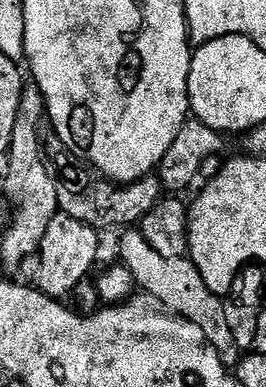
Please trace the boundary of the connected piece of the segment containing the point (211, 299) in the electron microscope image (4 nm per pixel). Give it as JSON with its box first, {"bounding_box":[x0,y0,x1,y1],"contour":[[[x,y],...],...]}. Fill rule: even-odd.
{"bounding_box":[120,230,243,366],"contour":[[[125,230],[120,236],[120,263],[127,270],[131,270],[134,283],[145,287],[149,291],[146,293],[162,305],[198,324],[203,334],[207,334],[207,338],[215,346],[221,361],[226,366],[236,365],[242,359],[243,353],[235,342],[235,334],[231,334],[231,326],[227,326],[222,297],[214,294],[207,286],[207,282],[203,282],[201,272],[193,265],[192,259],[180,260],[177,256],[169,256],[177,254],[166,254],[155,250],[141,230]]]}

